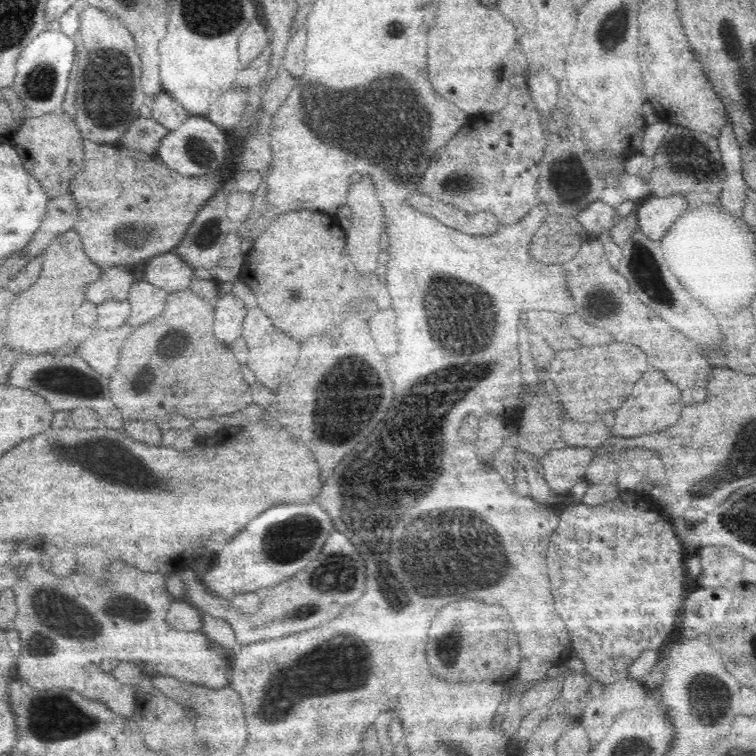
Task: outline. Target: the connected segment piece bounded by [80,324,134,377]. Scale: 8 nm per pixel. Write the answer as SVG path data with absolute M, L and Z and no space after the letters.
M124 324L116 330L106 330L102 336L100 336L100 332L92 334L90 338L86 338L82 342L80 354L94 370L110 377L119 365L120 348L124 346L124 340L132 332L134 332L134 328L130 324Z

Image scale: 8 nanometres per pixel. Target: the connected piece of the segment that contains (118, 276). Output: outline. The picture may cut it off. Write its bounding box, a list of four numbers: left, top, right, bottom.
[86,266,134,304]

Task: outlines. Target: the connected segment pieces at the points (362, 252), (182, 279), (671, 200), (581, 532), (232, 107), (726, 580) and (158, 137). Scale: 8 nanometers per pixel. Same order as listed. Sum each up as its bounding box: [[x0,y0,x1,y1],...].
[[346,176,384,276],[144,250,194,293],[636,193,688,243],[548,492,686,686],[209,88,248,132],[696,546,745,588],[116,118,168,153]]

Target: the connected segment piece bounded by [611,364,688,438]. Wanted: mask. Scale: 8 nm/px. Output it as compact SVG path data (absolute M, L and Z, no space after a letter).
M648 364L646 372L634 383L630 396L611 417L615 424L614 436L633 438L652 432L658 433L674 426L682 408L688 402L686 398L680 398L680 392L682 391L670 382L661 370Z

